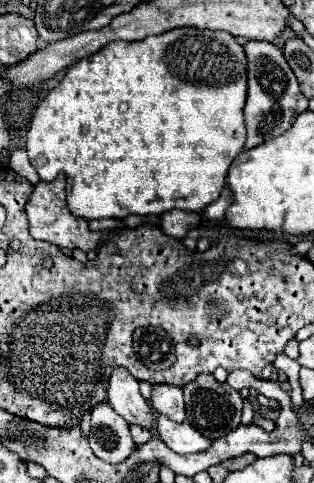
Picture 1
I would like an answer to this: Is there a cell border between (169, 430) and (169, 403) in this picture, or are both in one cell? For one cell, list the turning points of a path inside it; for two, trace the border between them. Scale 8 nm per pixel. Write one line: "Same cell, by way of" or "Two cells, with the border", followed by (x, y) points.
Two cells, with the border (156, 414), (161, 413), (162, 415), (167, 416), (167, 418), (173, 420), (173, 422), (181, 423), (186, 421)

